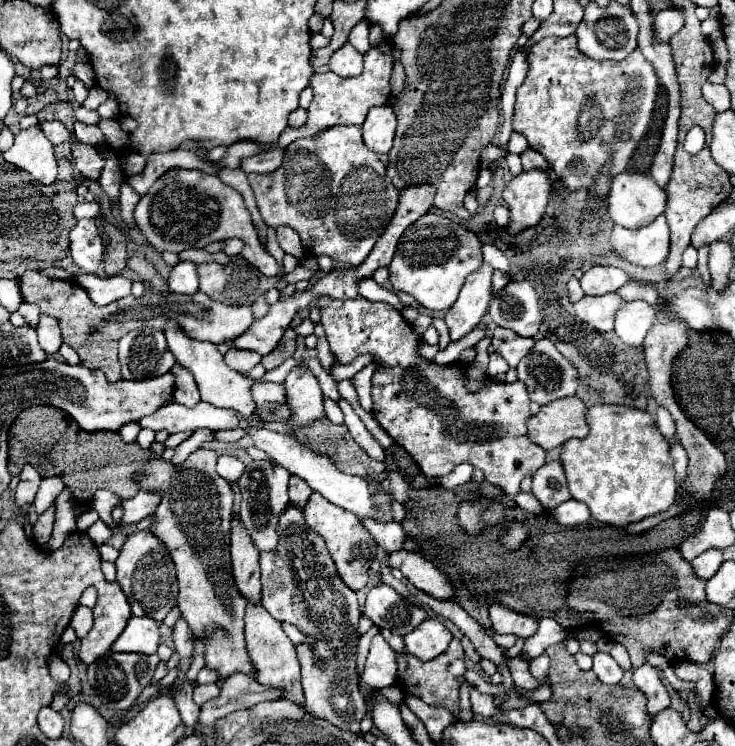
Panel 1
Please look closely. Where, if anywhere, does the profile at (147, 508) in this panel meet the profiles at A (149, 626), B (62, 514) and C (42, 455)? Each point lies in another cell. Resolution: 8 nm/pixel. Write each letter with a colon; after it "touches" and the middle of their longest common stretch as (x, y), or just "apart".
A: apart
B: apart
C: touches (133, 496)

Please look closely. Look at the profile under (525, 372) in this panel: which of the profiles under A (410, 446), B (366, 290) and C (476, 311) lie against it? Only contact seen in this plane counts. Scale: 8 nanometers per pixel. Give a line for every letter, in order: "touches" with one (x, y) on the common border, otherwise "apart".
A: touches (527, 388)
B: apart
C: apart

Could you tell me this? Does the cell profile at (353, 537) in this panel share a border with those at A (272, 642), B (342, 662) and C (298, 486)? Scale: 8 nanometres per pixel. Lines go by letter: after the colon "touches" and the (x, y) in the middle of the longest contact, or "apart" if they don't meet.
A: apart
B: touches (328, 552)
C: touches (307, 501)

